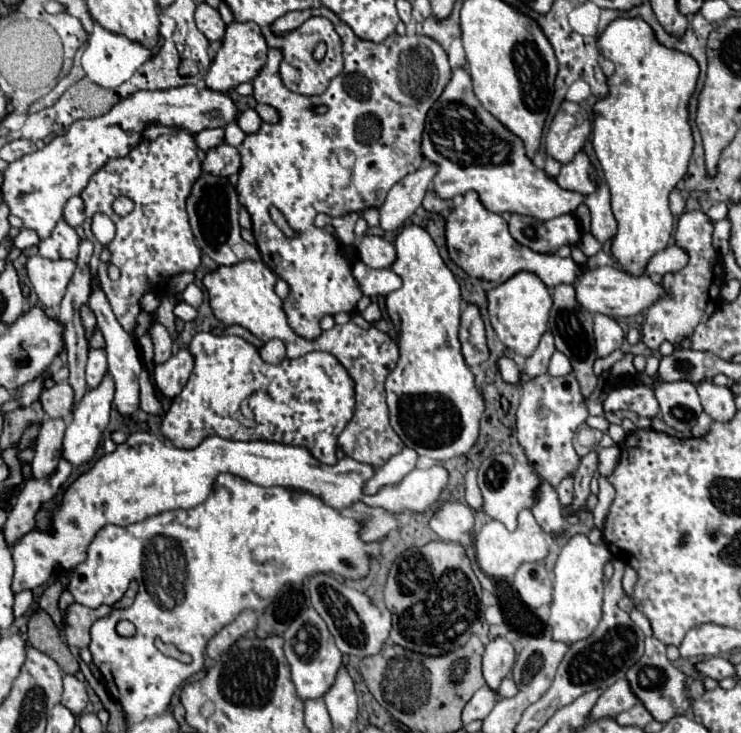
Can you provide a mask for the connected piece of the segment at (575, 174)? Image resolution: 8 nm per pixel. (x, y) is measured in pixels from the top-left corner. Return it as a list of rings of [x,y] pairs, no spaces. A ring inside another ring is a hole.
[[[579,151],[569,163],[565,163],[561,167],[561,173],[557,175],[557,183],[563,189],[591,195],[591,193],[595,193],[595,185],[589,179],[589,169],[591,169],[589,157],[585,155],[585,151]]]

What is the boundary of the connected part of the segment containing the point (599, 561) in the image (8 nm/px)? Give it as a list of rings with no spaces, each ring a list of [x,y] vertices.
[[[573,535],[561,549],[555,563],[555,589],[551,601],[549,623],[553,627],[553,639],[575,643],[593,633],[601,619],[603,603],[603,567],[611,559],[611,551],[605,543],[593,545],[587,535]]]

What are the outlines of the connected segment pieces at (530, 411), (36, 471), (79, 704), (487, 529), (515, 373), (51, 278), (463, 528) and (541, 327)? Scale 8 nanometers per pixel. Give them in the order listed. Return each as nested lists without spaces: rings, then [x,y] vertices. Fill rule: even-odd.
[[[549,373],[535,377],[523,383],[521,405],[517,411],[517,435],[519,445],[525,449],[525,455],[531,467],[553,487],[561,483],[561,479],[575,475],[579,457],[573,449],[573,435],[581,423],[587,419],[587,403],[579,391],[579,383],[573,373],[565,377],[553,377]]]
[[[45,419],[37,437],[35,445],[35,457],[31,461],[33,477],[41,479],[55,471],[61,447],[63,447],[63,435],[65,435],[65,421],[63,419]]]
[[[65,675],[63,677],[63,699],[61,703],[71,709],[73,713],[81,713],[87,705],[87,687],[75,677],[75,675]]]
[[[531,511],[519,513],[519,525],[513,533],[505,529],[503,523],[492,519],[481,527],[481,531],[475,535],[475,551],[477,551],[477,563],[489,577],[511,577],[515,575],[517,567],[525,561],[541,561],[549,553],[547,535],[541,531],[539,523],[533,519]]]
[[[507,349],[507,353],[505,353],[503,357],[499,357],[497,367],[499,367],[499,373],[501,373],[501,377],[503,377],[505,383],[509,383],[509,385],[519,385],[523,373],[521,373],[521,367],[513,361],[511,355],[513,355],[513,351]]]
[[[33,255],[27,259],[27,277],[39,301],[45,307],[57,307],[65,295],[65,287],[75,271],[75,261],[69,259],[43,259]]]
[[[445,501],[431,515],[429,527],[443,541],[457,541],[463,533],[469,533],[473,529],[473,513],[465,503]]]
[[[519,271],[517,275],[513,275],[513,279],[507,279],[505,283],[487,291],[487,311],[497,337],[505,347],[515,349],[515,353],[523,357],[529,357],[537,349],[539,339],[547,329],[549,309],[549,289],[545,287],[545,283],[541,283],[541,279],[537,279],[537,275],[529,275],[529,271]]]

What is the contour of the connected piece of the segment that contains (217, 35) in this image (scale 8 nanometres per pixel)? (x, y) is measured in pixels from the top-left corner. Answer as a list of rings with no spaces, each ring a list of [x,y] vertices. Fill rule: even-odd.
[[[207,3],[197,5],[195,23],[197,23],[199,31],[201,31],[209,41],[219,41],[219,39],[223,39],[223,35],[225,35],[225,23],[223,23],[219,11],[213,9],[213,7],[207,5]]]

